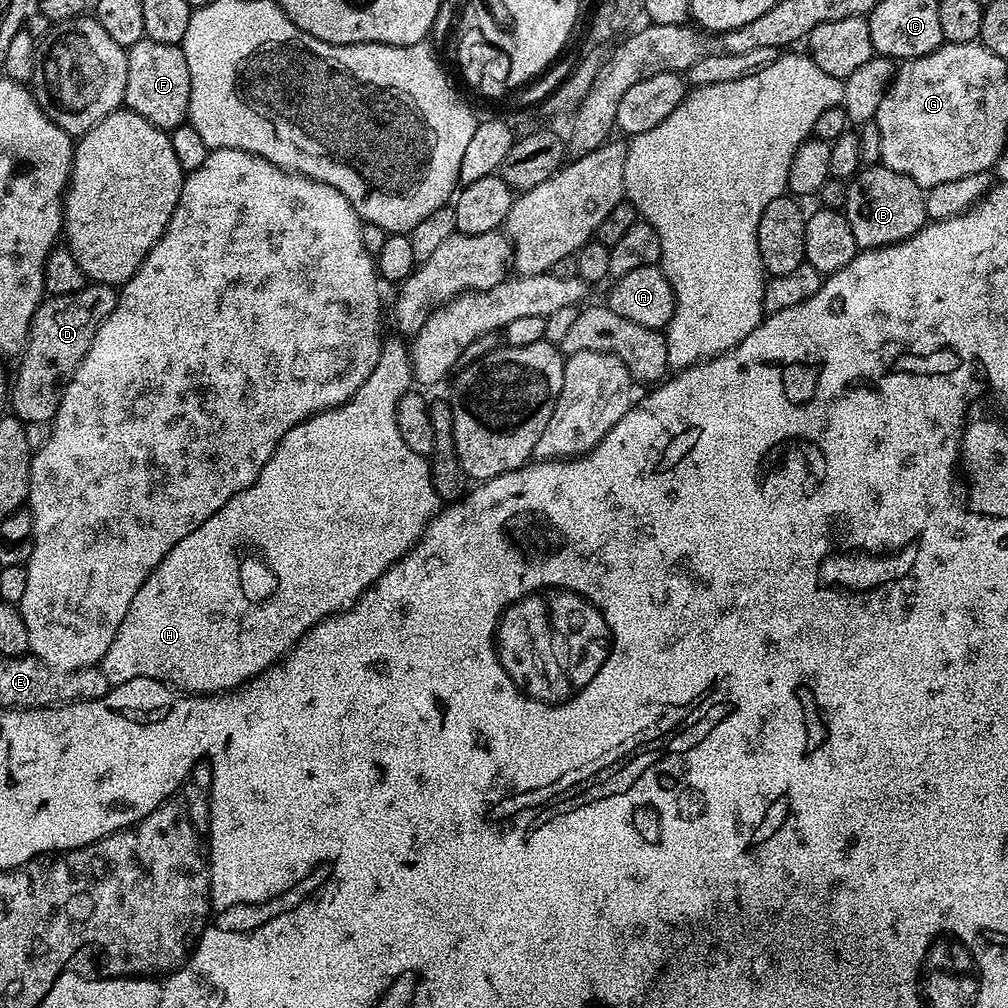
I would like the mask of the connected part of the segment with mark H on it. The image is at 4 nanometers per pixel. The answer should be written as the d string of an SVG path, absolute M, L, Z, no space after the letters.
M385 339L376 368L370 378L366 378L366 382L362 382L360 389L348 399L348 403L339 404L325 412L317 412L315 416L290 429L280 440L280 445L276 447L266 466L262 466L255 482L246 486L246 490L234 494L234 498L230 498L230 502L226 502L222 510L210 514L210 518L206 518L206 522L202 522L198 530L190 530L190 534L186 534L186 538L182 538L178 546L174 546L174 550L170 550L170 554L166 554L166 558L158 562L146 582L142 582L138 594L134 594L134 602L130 602L126 610L126 618L122 618L122 626L118 626L118 634L114 634L114 642L110 642L110 650L106 650L98 665L102 674L108 676L109 683L115 686L130 682L132 678L150 678L168 686L180 684L179 691L184 694L230 692L245 681L261 676L267 668L280 661L319 620L325 620L333 612L342 612L345 608L352 607L359 596L395 560L401 560L419 542L424 527L438 511L438 497L431 484L430 463L425 456L414 454L414 450L406 446L396 422L398 402L413 384L409 349L405 345L403 348L394 340Z

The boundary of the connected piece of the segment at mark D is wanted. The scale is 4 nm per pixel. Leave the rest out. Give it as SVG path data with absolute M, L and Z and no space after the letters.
M88 282L82 290L78 290L78 294L48 296L40 301L10 392L11 411L25 425L47 425L55 418L65 384L82 358L86 358L86 350L90 350L90 342L98 326L114 310L117 295L117 289L111 284Z

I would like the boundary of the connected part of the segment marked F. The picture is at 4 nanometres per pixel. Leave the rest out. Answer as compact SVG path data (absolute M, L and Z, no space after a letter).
M143 39L127 49L126 94L123 107L137 112L154 126L171 130L185 123L190 106L190 66L186 66L186 54L178 44L163 44Z

